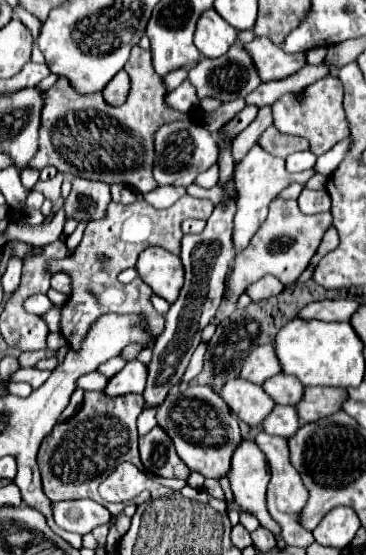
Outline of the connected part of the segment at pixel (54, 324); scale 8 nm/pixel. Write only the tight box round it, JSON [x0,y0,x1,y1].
[42,306,60,332]

